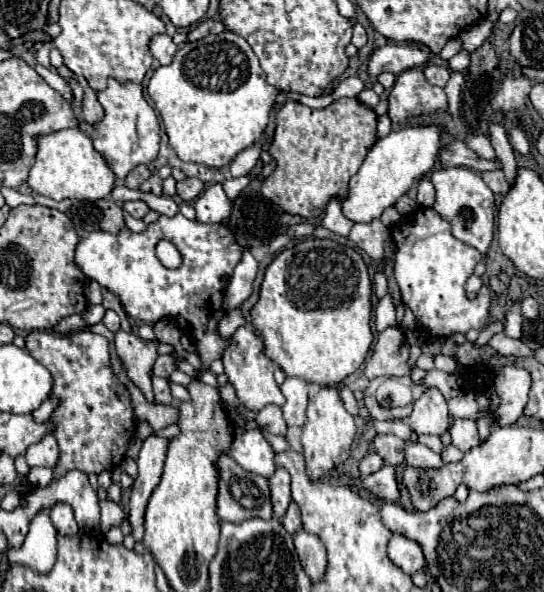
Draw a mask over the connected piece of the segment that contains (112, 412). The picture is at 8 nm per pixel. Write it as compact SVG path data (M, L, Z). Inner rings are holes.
M88 329L68 335L32 331L26 335L26 347L28 353L52 373L52 395L60 399L60 407L52 413L56 423L52 435L60 447L60 461L54 467L54 479L66 475L66 471L72 469L90 475L120 467L128 441L136 431L136 423L130 393L112 375L106 337Z

